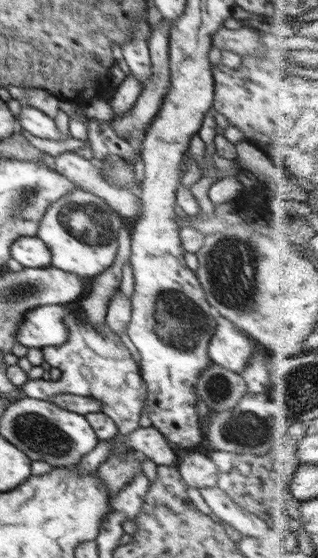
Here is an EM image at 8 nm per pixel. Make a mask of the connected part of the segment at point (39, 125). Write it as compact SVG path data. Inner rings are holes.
M23 104L19 117L19 129L28 131L38 138L62 140L62 142L67 138L71 138L70 134L66 135L66 133L58 131L54 119L37 108Z

